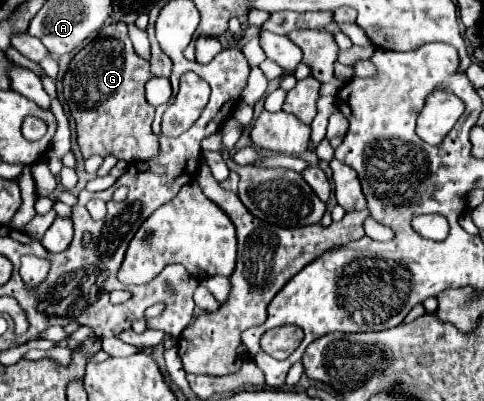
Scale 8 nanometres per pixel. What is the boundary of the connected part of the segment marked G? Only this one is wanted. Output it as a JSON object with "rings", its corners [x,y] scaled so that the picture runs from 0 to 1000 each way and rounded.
{"rings":[[[262,57],[217,62],[200,97],[171,117],[147,152],[130,197],[130,237],[159,302],[159,342],[171,397],[188,387],[238,387],[262,406],[316,397],[329,377],[324,342],[312,327],[320,272],[300,247],[300,207],[316,192],[308,152],[275,127],[262,87]]]}

